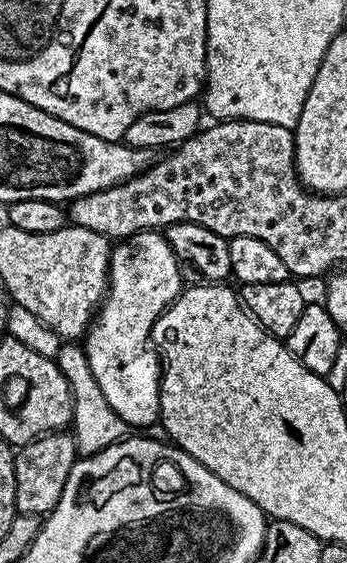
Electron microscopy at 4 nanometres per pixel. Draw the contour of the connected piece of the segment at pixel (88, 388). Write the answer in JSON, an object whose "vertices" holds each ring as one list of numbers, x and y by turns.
{"vertices":[[73,341,64,342,54,360,65,381,69,381,71,386,71,417,76,452,80,456,95,455,124,438,129,431,127,422,117,417,117,413,113,413,113,409,105,401,105,393,101,393,101,385,97,385,87,364,84,348]]}

